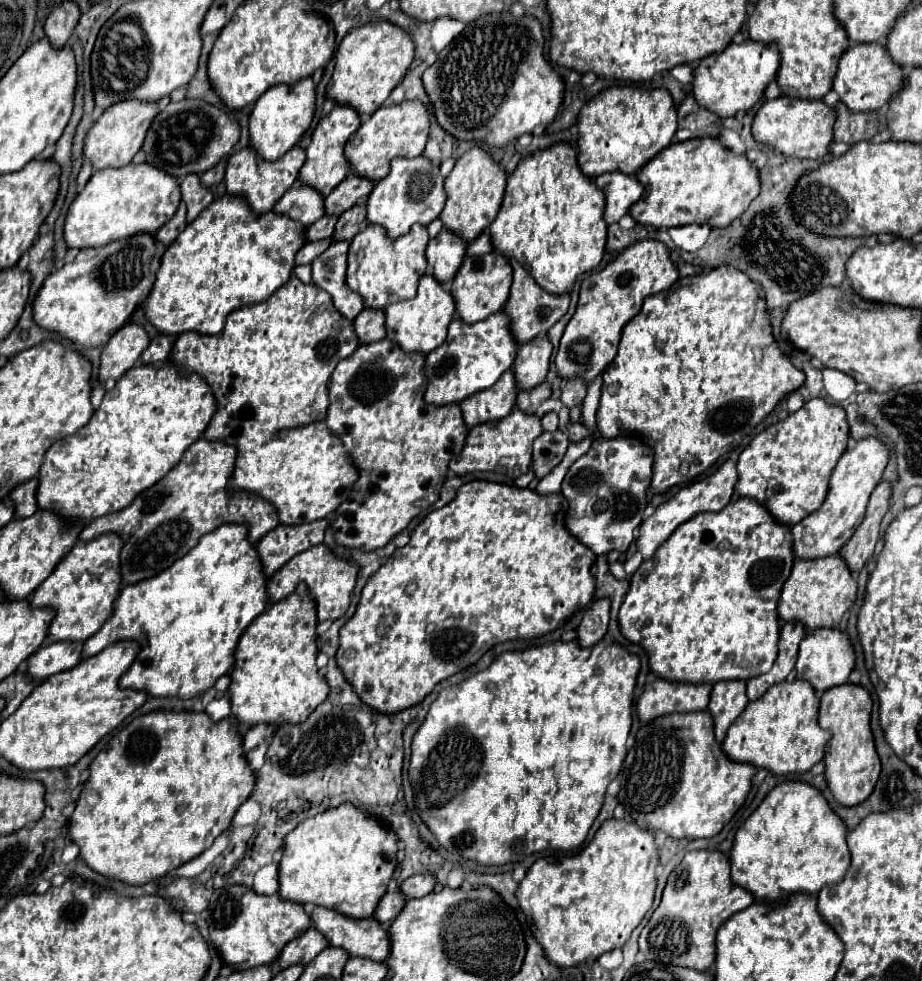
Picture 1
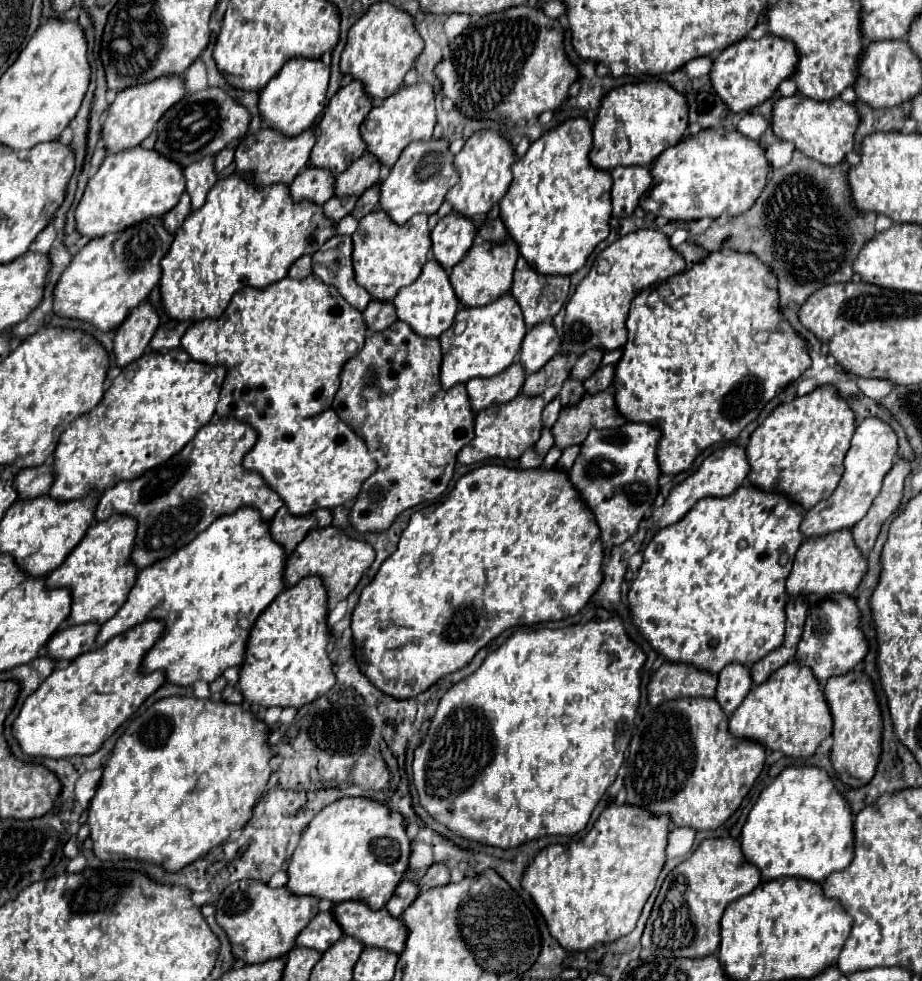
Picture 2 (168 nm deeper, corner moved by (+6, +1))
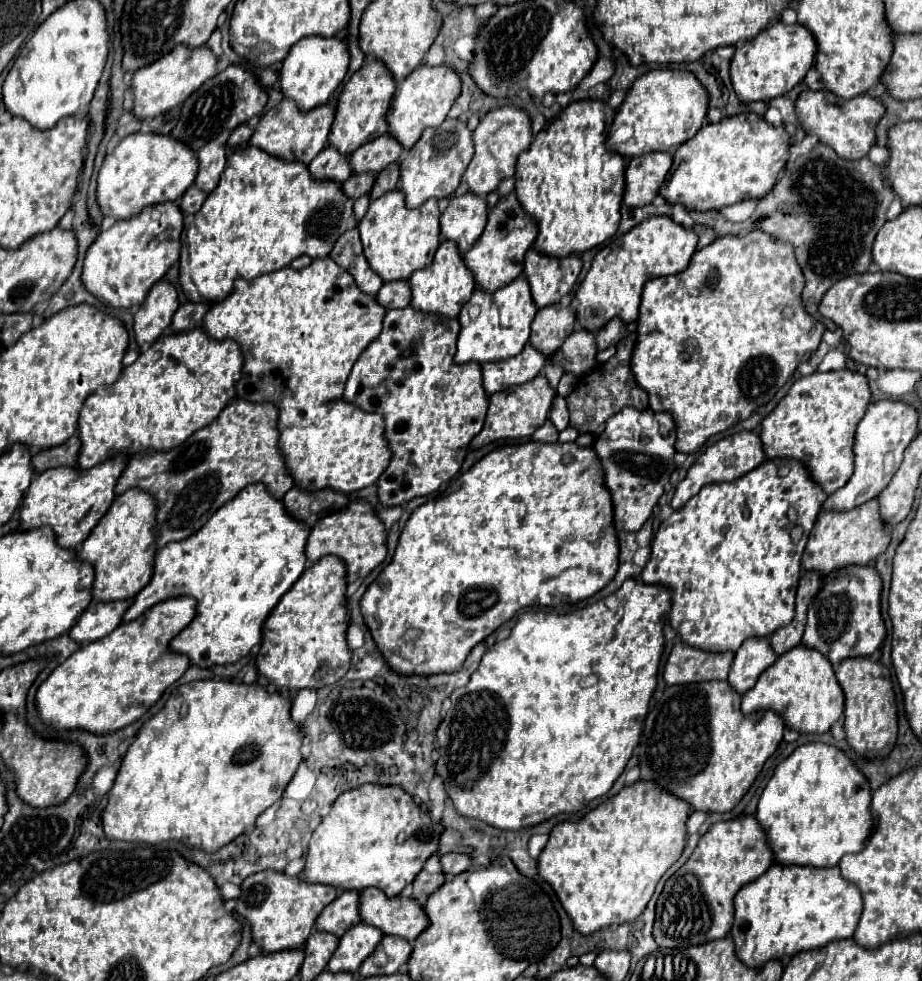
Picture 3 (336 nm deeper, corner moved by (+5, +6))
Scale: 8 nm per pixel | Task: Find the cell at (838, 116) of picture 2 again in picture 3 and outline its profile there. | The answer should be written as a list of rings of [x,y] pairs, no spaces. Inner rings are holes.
[[[805,89],[797,99],[797,115],[807,131],[807,135],[817,135],[823,145],[835,149],[843,159],[861,159],[869,153],[875,143],[875,127],[883,117],[883,103],[869,95],[859,95],[853,99],[841,99],[831,91],[813,91]]]

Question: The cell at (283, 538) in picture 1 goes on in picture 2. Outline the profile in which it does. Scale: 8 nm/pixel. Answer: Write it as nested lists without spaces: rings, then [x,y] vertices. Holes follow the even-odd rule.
[[[282,508],[270,522],[270,534],[286,550],[286,554],[290,554],[296,548],[296,544],[300,540],[304,540],[304,536],[310,530],[326,528],[330,524],[332,524],[330,510],[322,508],[322,510],[316,510],[306,516],[292,516],[286,508]]]

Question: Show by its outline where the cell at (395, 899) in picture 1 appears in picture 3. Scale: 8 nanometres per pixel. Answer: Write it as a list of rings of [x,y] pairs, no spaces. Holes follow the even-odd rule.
[[[423,869],[421,875],[415,879],[415,883],[411,885],[411,889],[413,889],[411,897],[417,899],[419,903],[425,903],[429,899],[429,895],[435,893],[443,883],[445,883],[445,873],[441,869],[435,873],[429,873]]]

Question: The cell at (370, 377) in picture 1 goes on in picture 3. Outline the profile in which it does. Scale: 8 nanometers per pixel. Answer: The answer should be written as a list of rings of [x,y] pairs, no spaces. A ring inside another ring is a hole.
[[[405,307],[405,309],[391,309],[387,315],[385,315],[385,321],[383,321],[383,331],[381,335],[363,351],[363,355],[357,359],[351,375],[349,375],[349,381],[347,381],[347,387],[345,387],[345,399],[355,403],[357,407],[361,407],[363,411],[373,411],[373,413],[381,413],[385,419],[387,419],[387,427],[385,427],[385,435],[389,439],[389,447],[393,451],[393,459],[389,463],[389,467],[385,469],[385,473],[379,477],[377,485],[379,485],[379,499],[383,505],[401,505],[403,501],[411,501],[413,497],[419,497],[419,495],[429,495],[429,493],[435,493],[445,481],[453,479],[461,465],[463,465],[463,459],[467,455],[467,449],[469,449],[469,443],[471,439],[483,429],[483,423],[485,423],[485,415],[487,415],[487,407],[489,407],[489,395],[485,393],[483,389],[483,377],[481,377],[481,367],[475,367],[475,363],[463,363],[463,367],[455,367],[453,363],[453,357],[455,357],[455,339],[459,337],[459,319],[435,319],[435,315],[419,315],[419,311],[411,311],[411,307]]]

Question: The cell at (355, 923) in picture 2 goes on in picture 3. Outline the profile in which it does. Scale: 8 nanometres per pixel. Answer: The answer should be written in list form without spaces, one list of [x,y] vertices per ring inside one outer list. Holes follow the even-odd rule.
[[[377,887],[361,891],[361,919],[383,929],[385,935],[397,935],[409,943],[429,927],[423,905],[405,895],[387,897]]]

